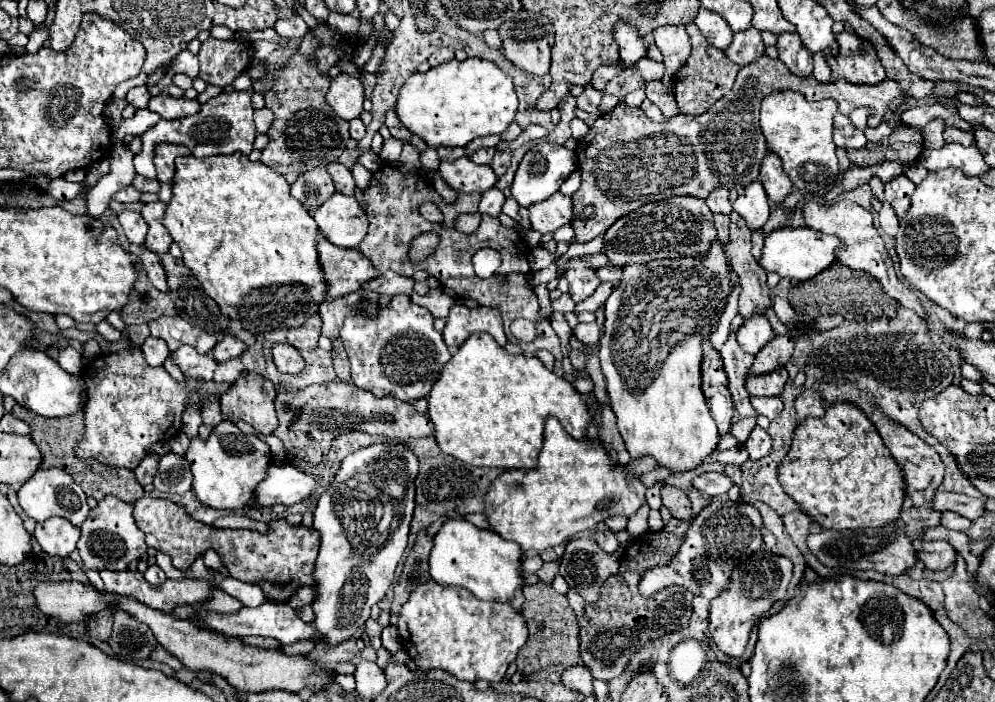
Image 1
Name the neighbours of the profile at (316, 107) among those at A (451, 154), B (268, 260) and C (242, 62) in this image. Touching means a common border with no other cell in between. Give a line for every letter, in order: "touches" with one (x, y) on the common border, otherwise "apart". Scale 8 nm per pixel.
A: apart
B: touches (275, 171)
C: apart

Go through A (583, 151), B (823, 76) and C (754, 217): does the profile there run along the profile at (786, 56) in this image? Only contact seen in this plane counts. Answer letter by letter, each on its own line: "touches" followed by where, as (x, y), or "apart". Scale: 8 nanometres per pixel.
A: touches (790, 71)
B: touches (812, 64)
C: apart

